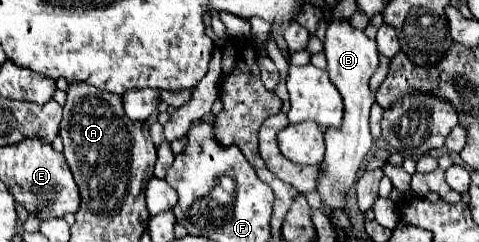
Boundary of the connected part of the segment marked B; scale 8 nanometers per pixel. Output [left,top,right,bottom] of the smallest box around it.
[318,20,380,208]

